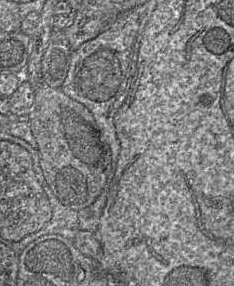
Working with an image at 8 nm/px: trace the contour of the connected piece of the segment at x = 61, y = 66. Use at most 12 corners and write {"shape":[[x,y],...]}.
{"shape":[[53,29],[42,58],[42,81],[61,88],[71,52]]}

